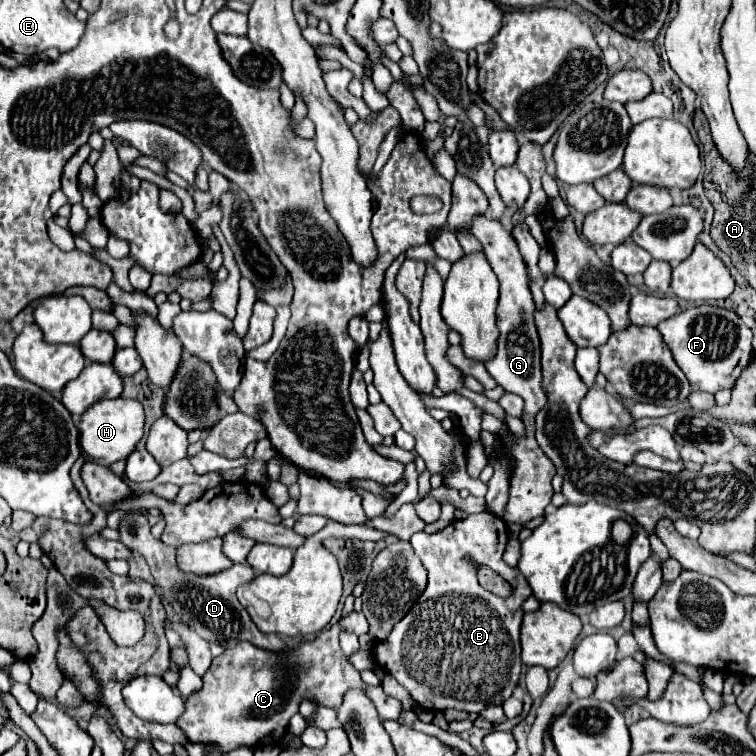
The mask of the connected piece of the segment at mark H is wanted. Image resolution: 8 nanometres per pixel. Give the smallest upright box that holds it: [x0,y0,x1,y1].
[79,398,143,466]

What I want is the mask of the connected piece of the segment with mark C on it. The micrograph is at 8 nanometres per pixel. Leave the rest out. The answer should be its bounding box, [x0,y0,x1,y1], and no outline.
[177,610,399,752]

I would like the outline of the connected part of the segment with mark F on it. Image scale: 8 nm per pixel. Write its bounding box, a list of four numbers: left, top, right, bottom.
[657,304,753,394]

